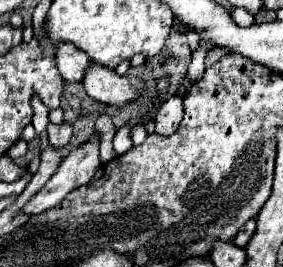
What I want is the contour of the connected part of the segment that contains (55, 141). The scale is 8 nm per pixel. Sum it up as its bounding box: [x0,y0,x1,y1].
[46,122,74,148]

